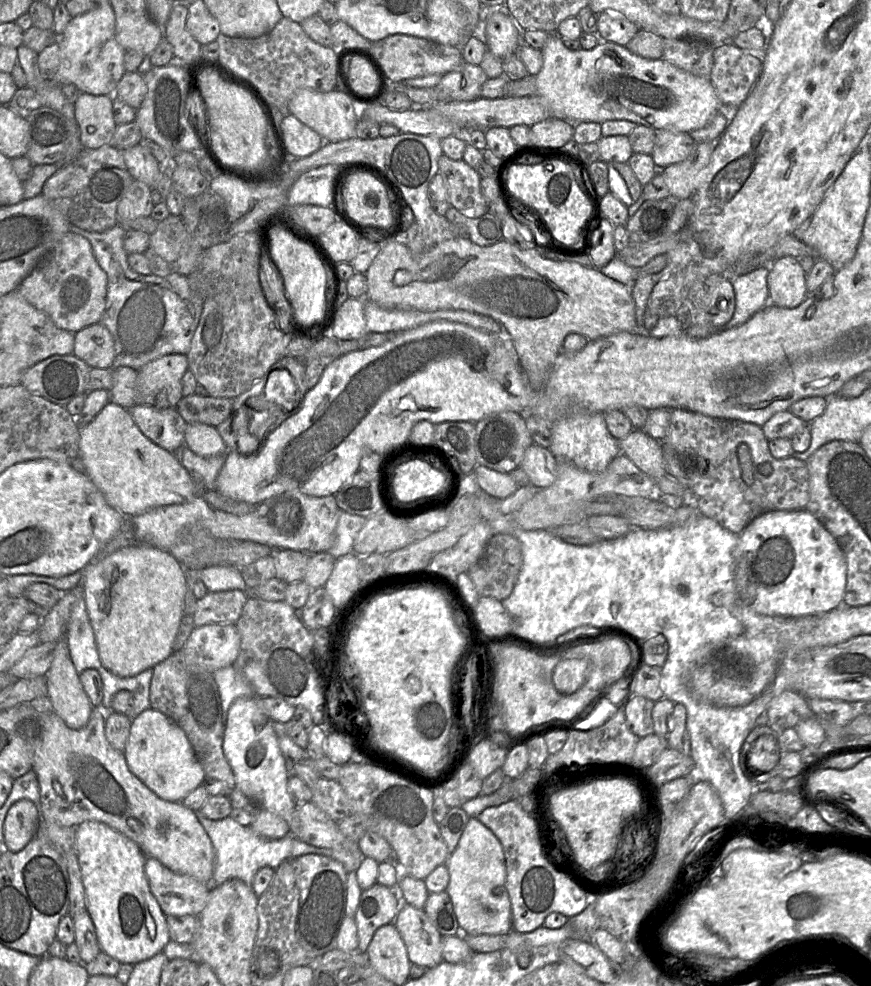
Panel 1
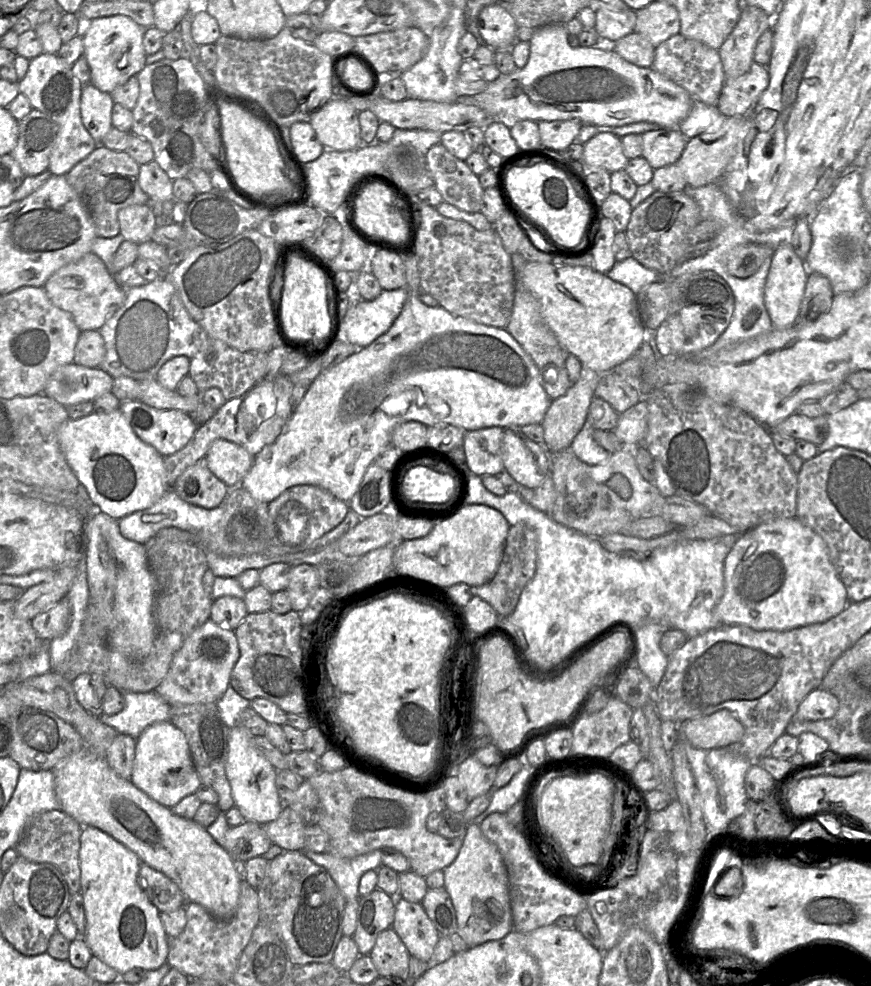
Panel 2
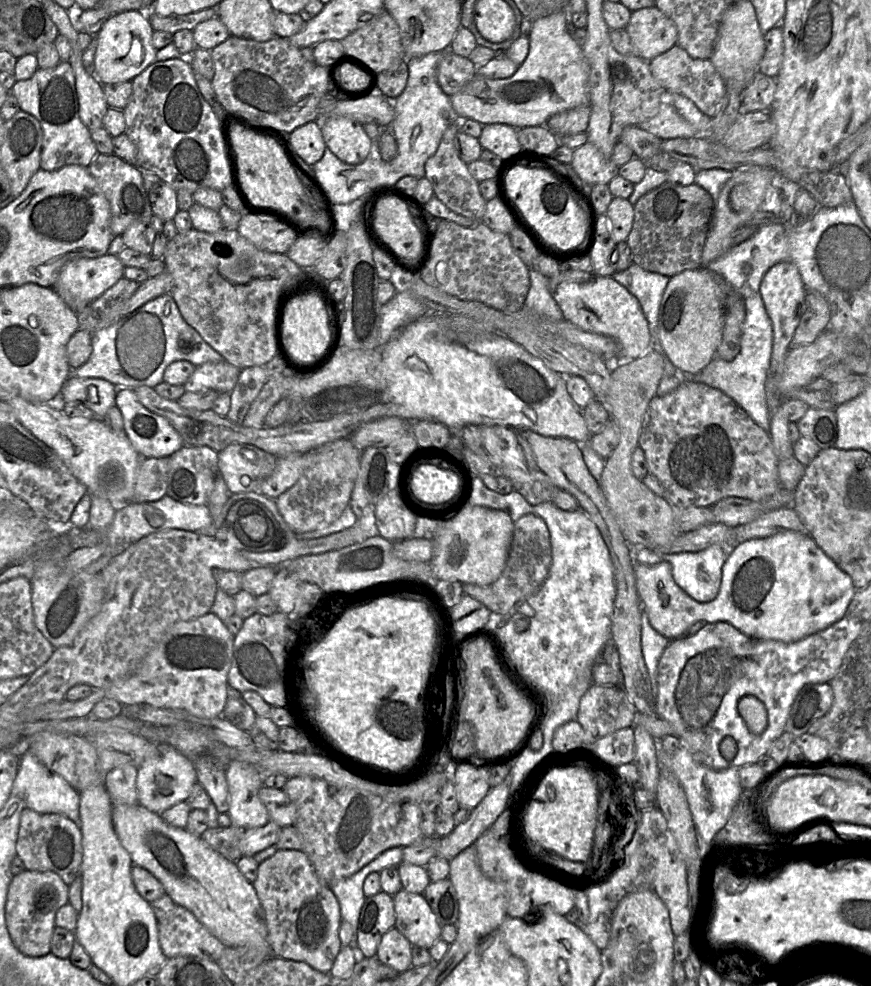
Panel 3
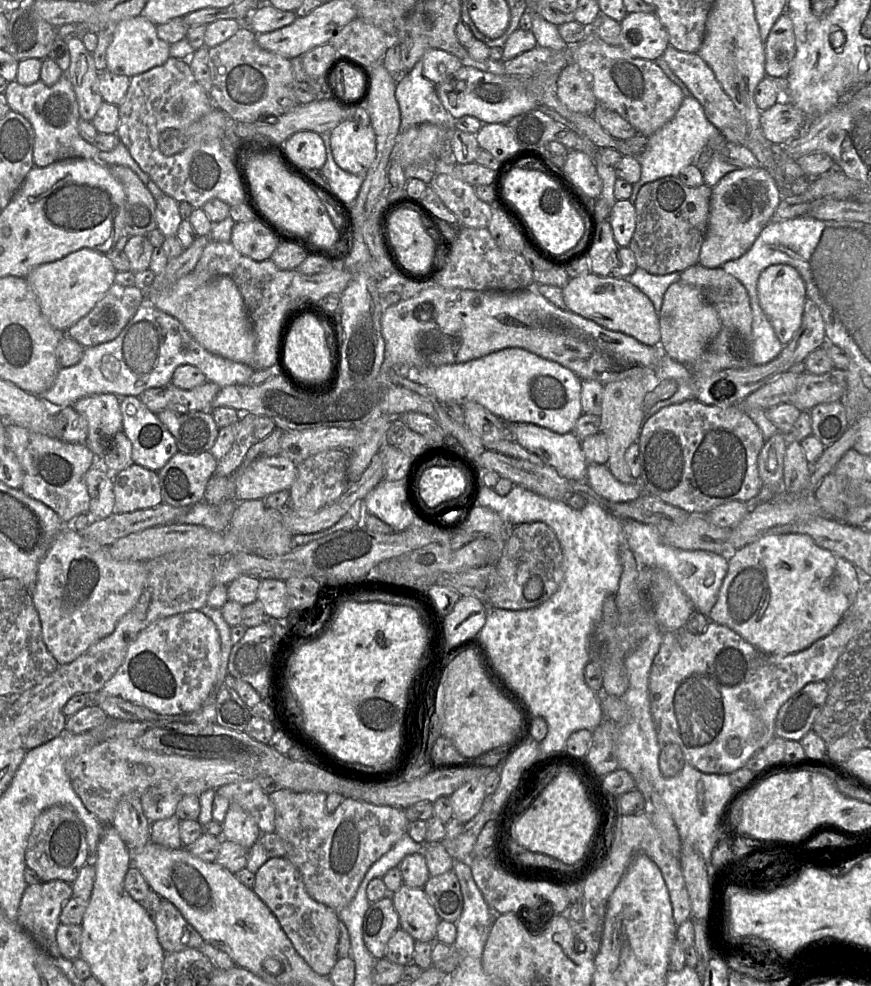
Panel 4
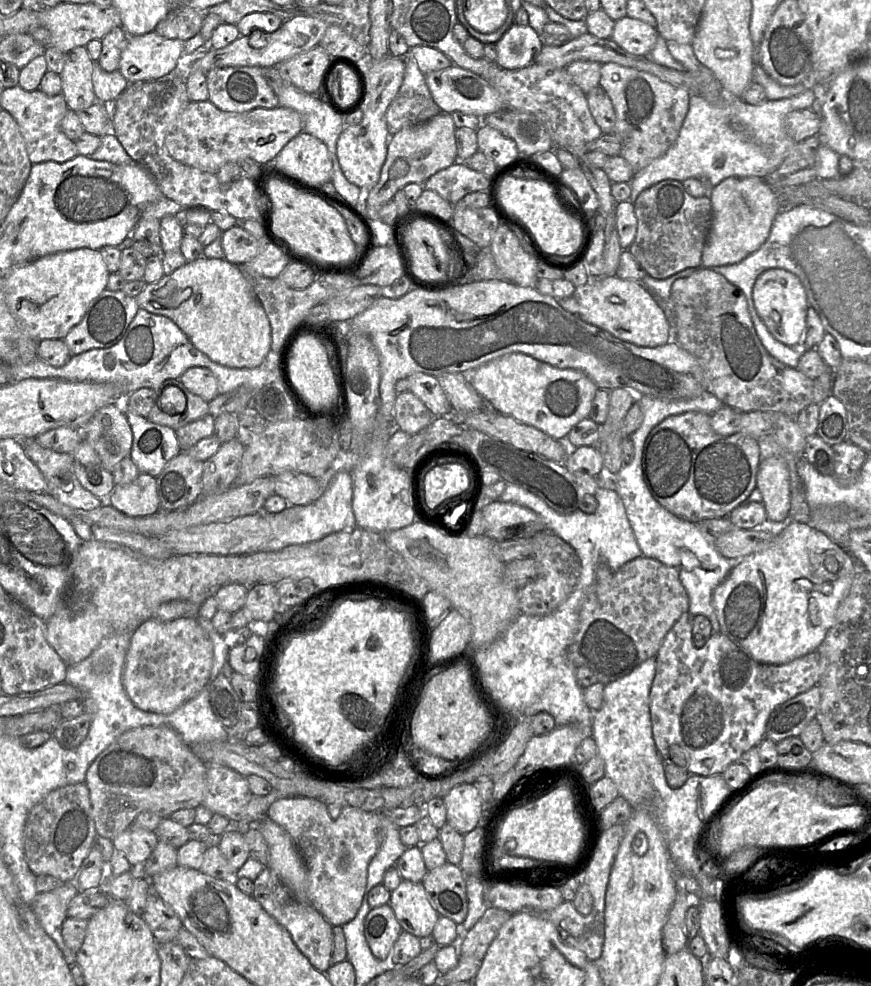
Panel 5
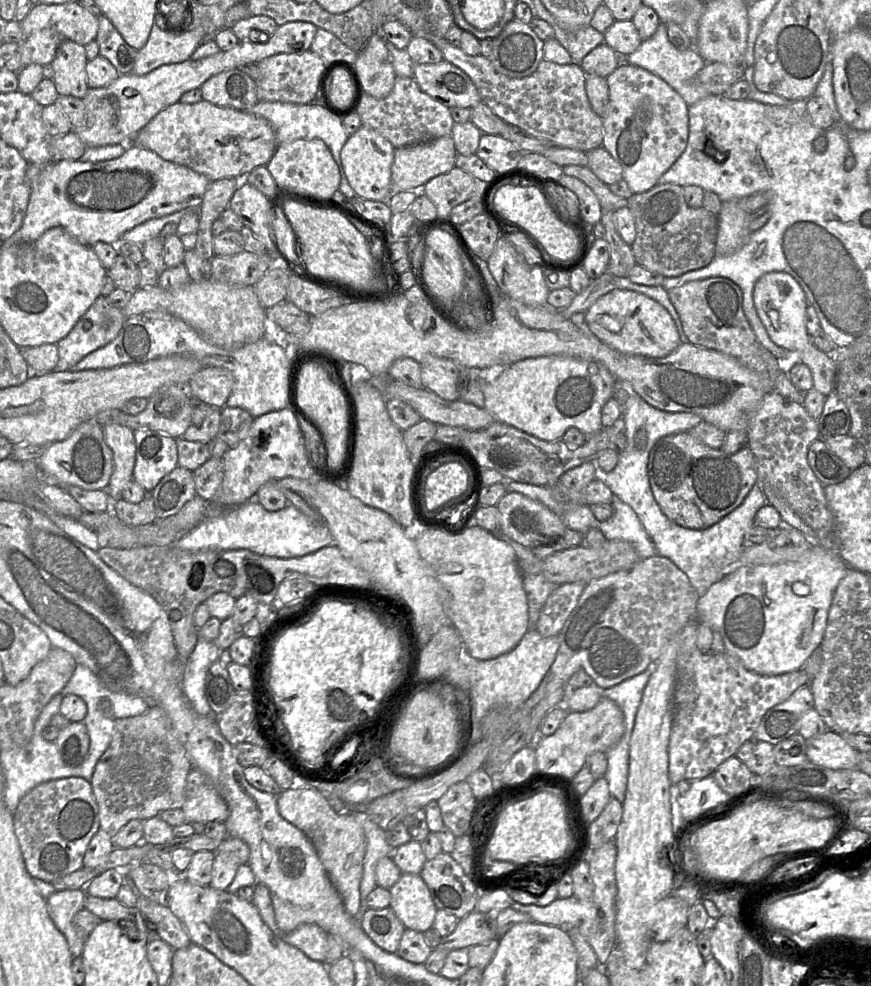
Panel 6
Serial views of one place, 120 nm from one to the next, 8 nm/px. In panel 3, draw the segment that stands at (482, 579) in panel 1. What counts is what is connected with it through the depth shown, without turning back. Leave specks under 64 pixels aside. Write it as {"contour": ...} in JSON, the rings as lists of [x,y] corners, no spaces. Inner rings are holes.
{"contour":[[[527,514],[514,523],[514,534],[506,565],[499,578],[488,586],[462,583],[464,595],[484,604],[491,612],[509,613],[518,602],[535,595],[547,579],[552,563],[550,533],[544,520]]]}

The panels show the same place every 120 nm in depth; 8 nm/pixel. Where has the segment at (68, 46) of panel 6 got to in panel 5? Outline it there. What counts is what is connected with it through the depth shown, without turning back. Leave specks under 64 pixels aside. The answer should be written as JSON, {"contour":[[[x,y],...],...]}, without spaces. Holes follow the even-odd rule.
{"contour":[[[78,46],[66,54],[62,72],[62,95],[68,109],[82,111],[97,102],[92,83],[95,62],[90,58],[86,47]]]}

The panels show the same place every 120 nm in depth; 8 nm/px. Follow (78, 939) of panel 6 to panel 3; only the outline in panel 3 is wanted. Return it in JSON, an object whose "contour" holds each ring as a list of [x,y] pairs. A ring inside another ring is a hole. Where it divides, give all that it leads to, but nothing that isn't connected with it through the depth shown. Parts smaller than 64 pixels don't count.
{"contour":[[[30,871],[13,876],[5,905],[6,926],[14,946],[28,957],[42,957],[51,951],[57,911],[68,903],[69,886],[54,872]]]}

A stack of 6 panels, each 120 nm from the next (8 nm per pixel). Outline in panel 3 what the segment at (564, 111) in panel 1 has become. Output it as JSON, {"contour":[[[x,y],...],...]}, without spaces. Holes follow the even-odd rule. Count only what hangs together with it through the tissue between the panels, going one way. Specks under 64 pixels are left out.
{"contour":[[[570,8],[536,19],[529,34],[529,53],[518,70],[509,78],[490,79],[476,74],[460,91],[450,97],[452,107],[460,119],[473,119],[481,125],[501,123],[515,129],[542,126],[553,115],[564,110],[590,105],[590,67],[579,46],[568,32]]]}

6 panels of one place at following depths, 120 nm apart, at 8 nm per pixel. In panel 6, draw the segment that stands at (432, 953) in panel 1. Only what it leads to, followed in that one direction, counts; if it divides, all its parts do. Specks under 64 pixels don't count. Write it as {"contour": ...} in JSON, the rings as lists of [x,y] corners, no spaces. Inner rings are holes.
{"contour":[[[402,873],[389,891],[390,908],[406,929],[424,933],[433,927],[438,909],[420,874]]]}

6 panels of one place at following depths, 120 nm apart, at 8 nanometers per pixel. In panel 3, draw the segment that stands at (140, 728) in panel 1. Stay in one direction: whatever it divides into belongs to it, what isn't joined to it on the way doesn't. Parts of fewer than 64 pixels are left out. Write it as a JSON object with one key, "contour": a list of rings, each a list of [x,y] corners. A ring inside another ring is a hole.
{"contour":[[[158,744],[158,754],[147,759],[138,768],[136,790],[138,802],[148,810],[162,813],[173,805],[184,802],[197,783],[193,760],[184,756],[169,744]]]}

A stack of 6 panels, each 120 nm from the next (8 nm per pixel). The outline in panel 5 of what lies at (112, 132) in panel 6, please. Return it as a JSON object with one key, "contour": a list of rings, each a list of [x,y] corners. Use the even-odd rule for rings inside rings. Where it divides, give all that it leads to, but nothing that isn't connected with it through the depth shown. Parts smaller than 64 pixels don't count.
{"contour":[[[305,15],[296,16],[284,21],[275,32],[254,31],[248,36],[240,35],[236,40],[221,49],[212,49],[190,63],[183,63],[177,71],[183,71],[183,77],[186,81],[187,74],[192,71],[207,73],[212,69],[233,66],[274,67],[319,45],[328,27],[329,25],[326,22],[317,18]]]}

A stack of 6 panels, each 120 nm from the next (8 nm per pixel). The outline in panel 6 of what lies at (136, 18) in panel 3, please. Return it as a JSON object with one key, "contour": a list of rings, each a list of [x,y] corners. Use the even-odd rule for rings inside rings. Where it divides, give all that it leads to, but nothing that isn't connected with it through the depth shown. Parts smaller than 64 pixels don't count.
{"contour":[[[154,24],[147,43],[142,49],[137,51],[132,74],[143,76],[162,65],[184,62],[190,59],[193,52],[205,41],[207,41],[207,32],[202,26],[197,26],[192,30],[164,31]]]}

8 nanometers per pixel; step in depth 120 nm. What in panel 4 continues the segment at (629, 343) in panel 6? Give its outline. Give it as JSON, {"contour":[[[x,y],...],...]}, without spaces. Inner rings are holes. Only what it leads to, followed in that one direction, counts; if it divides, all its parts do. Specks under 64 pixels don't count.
{"contour":[[[592,272],[569,279],[562,288],[567,310],[591,320],[598,325],[622,332],[647,346],[660,345],[659,315],[651,300],[636,286],[612,275],[598,276]]]}

